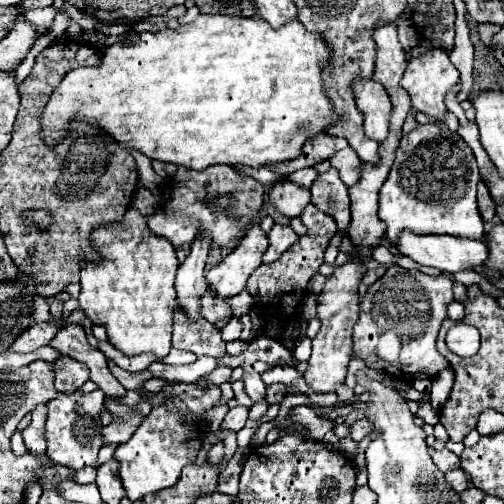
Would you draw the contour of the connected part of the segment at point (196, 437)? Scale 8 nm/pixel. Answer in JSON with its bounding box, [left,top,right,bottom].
[114,405,202,501]

